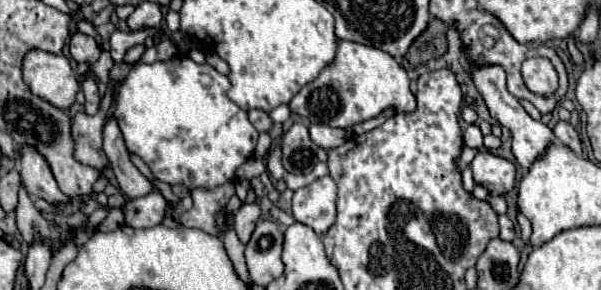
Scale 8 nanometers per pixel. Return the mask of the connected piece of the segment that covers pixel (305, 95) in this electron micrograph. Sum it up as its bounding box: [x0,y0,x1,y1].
[288,41,416,129]

